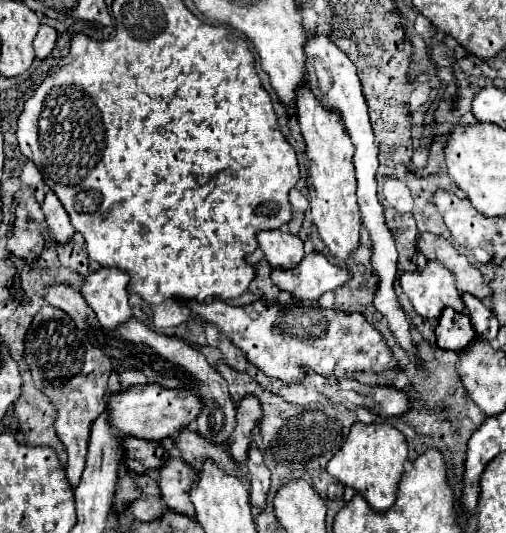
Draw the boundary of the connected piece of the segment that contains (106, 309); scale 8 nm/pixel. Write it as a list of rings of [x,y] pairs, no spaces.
[[[100,267],[86,277],[80,289],[88,305],[92,305],[94,313],[98,315],[100,325],[108,327],[110,331],[118,329],[132,317],[132,305],[128,301],[126,285],[128,275],[124,271],[114,267]]]

